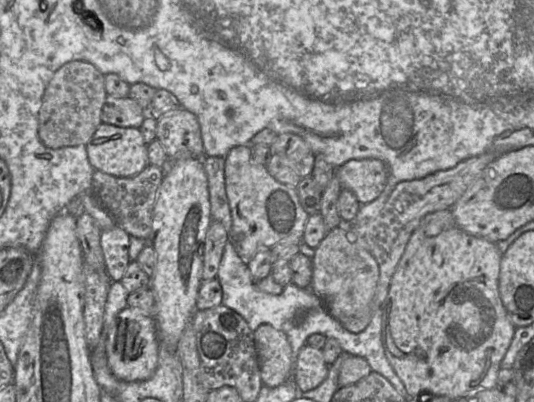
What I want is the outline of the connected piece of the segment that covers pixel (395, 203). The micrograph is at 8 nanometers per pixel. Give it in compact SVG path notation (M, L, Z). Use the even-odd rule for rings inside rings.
M496 152L484 153L463 160L450 169L437 171L423 178L399 182L375 218L370 219L365 224L350 225L350 232L356 235L356 242L369 251L378 263L379 279L375 295L366 313L363 313L361 316L338 320L345 329L352 333L362 332L370 323L372 314L381 308L387 297L391 278L399 260L421 219L429 213L451 209L481 172L495 161L499 155Z

